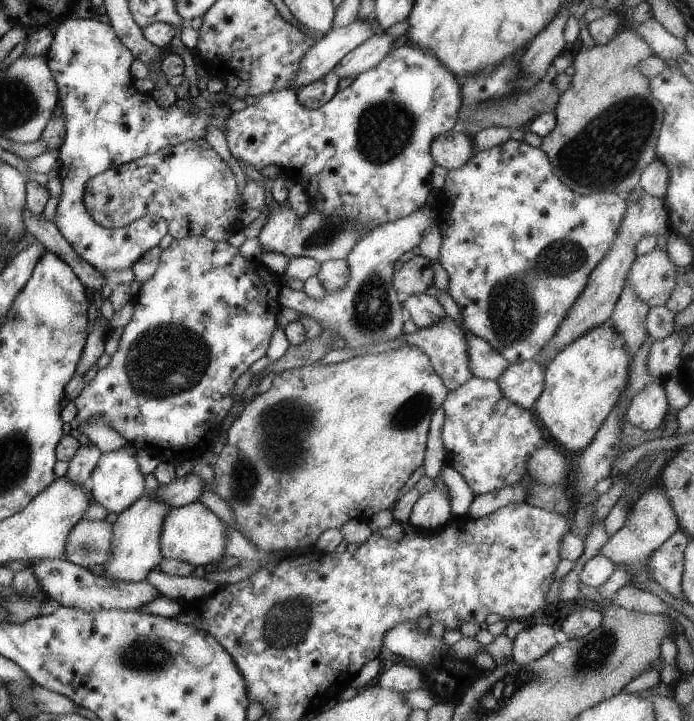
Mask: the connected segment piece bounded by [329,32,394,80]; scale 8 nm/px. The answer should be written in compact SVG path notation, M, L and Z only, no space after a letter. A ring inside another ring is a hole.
M385 32L379 36L372 34L359 46L342 56L329 72L336 74L339 80L341 78L354 79L368 68L373 68L387 54L393 41Z

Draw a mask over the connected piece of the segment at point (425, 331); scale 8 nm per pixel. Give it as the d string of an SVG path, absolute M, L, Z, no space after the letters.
M446 314L428 327L416 329L412 333L401 333L397 338L408 345L415 345L425 352L433 370L448 391L455 390L455 388L460 387L461 384L466 383L472 377L468 367L465 332L463 332L459 324Z

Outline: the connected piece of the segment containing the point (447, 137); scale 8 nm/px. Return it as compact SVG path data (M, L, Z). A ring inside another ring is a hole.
M449 130L433 139L429 152L435 165L452 171L461 168L476 150L473 148L471 136Z

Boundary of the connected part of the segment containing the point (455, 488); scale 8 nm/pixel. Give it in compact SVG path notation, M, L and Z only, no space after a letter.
M444 462L440 466L437 476L441 478L448 488L448 499L451 511L450 519L463 516L474 497L466 480L463 480L463 477L454 468L445 465Z

